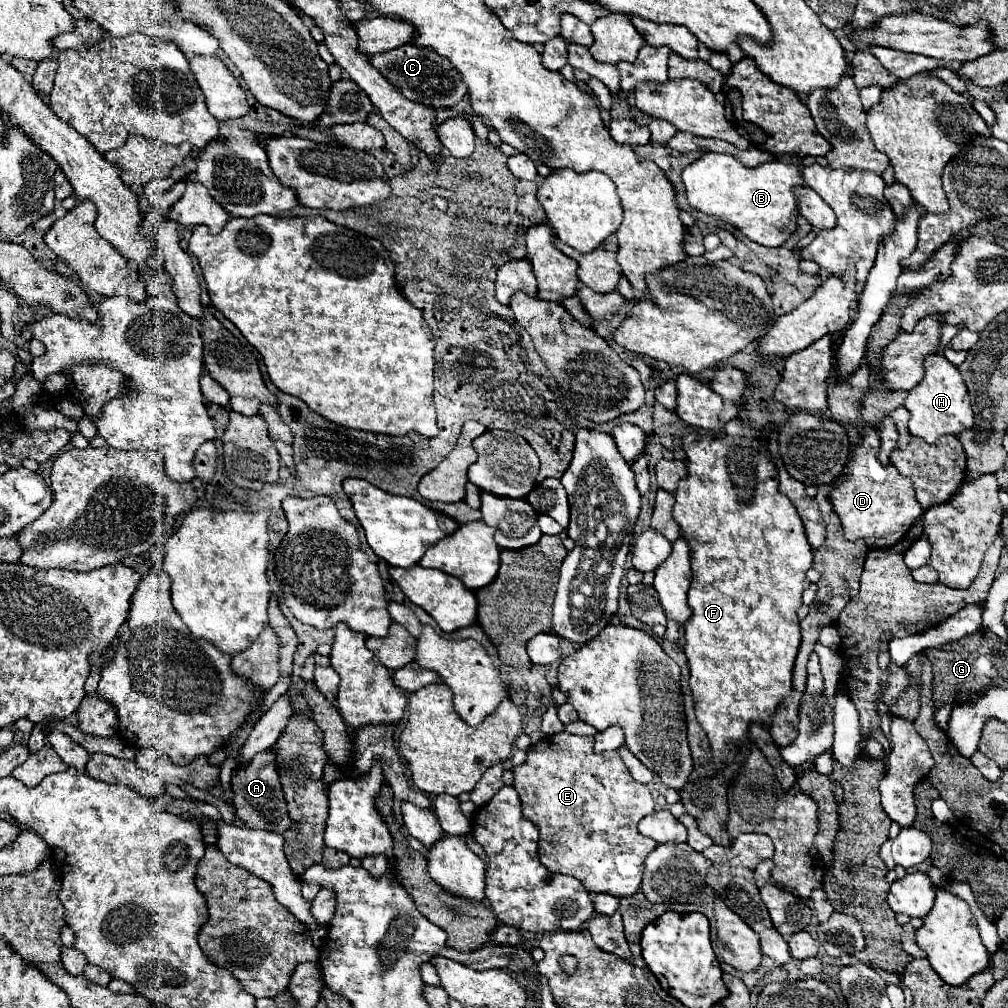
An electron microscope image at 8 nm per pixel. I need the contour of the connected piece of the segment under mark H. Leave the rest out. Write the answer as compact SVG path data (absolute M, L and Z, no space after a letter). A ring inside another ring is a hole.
M940 353L926 357L924 367L926 377L914 389L910 389L904 401L904 407L912 415L908 423L910 433L914 437L922 437L928 443L936 443L942 435L958 435L970 429L970 425L974 425L974 411L960 371Z

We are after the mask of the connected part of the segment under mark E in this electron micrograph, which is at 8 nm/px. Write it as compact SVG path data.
M558 733L540 739L528 749L528 759L516 765L514 789L522 801L522 813L538 831L538 855L542 865L554 873L572 875L582 881L590 893L610 893L614 897L630 897L640 889L644 861L654 851L656 843L638 831L638 821L654 813L654 799L646 785L632 779L618 751L594 753L592 737Z

